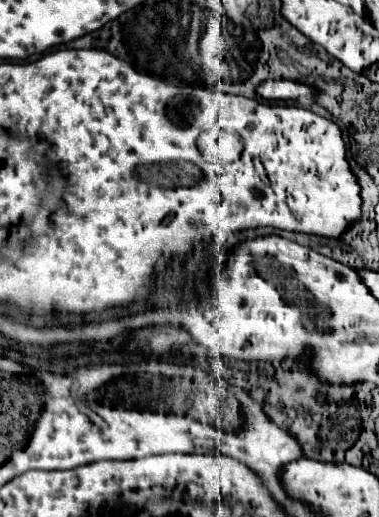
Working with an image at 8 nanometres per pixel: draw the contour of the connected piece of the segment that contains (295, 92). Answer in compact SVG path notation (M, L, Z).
M265 80L255 92L265 100L297 100L299 96L313 96L311 86L301 86L293 80Z

